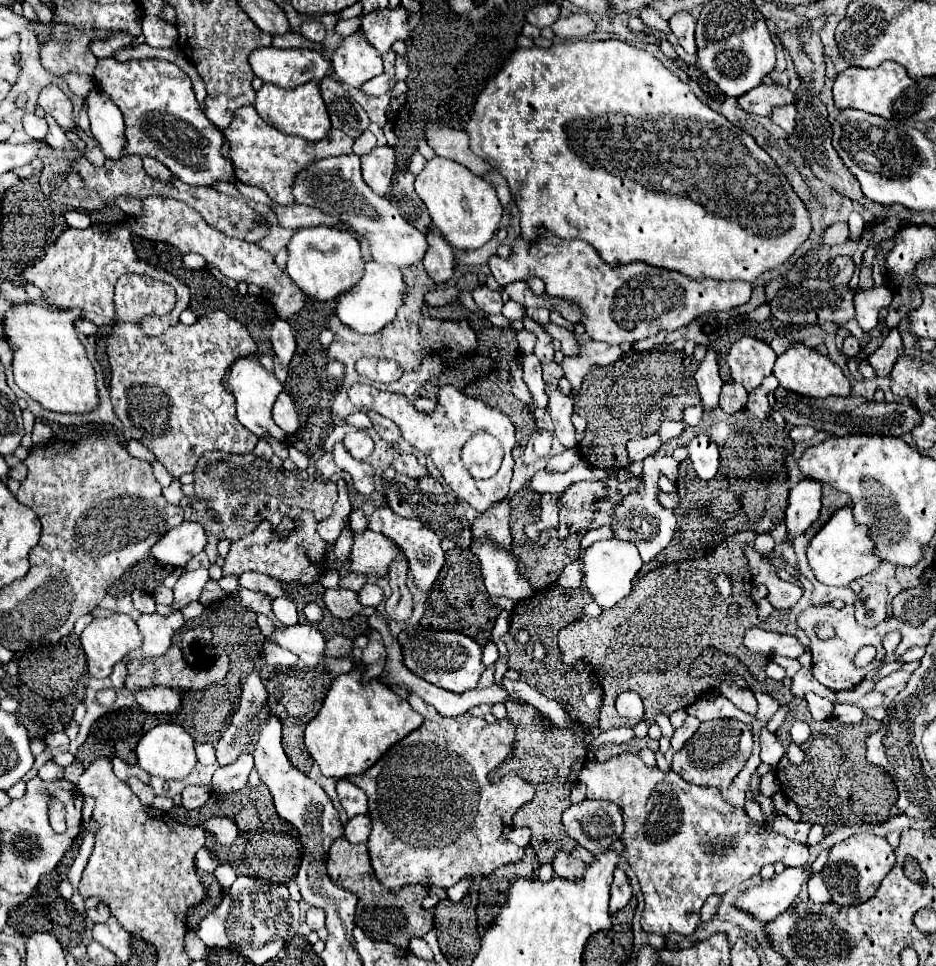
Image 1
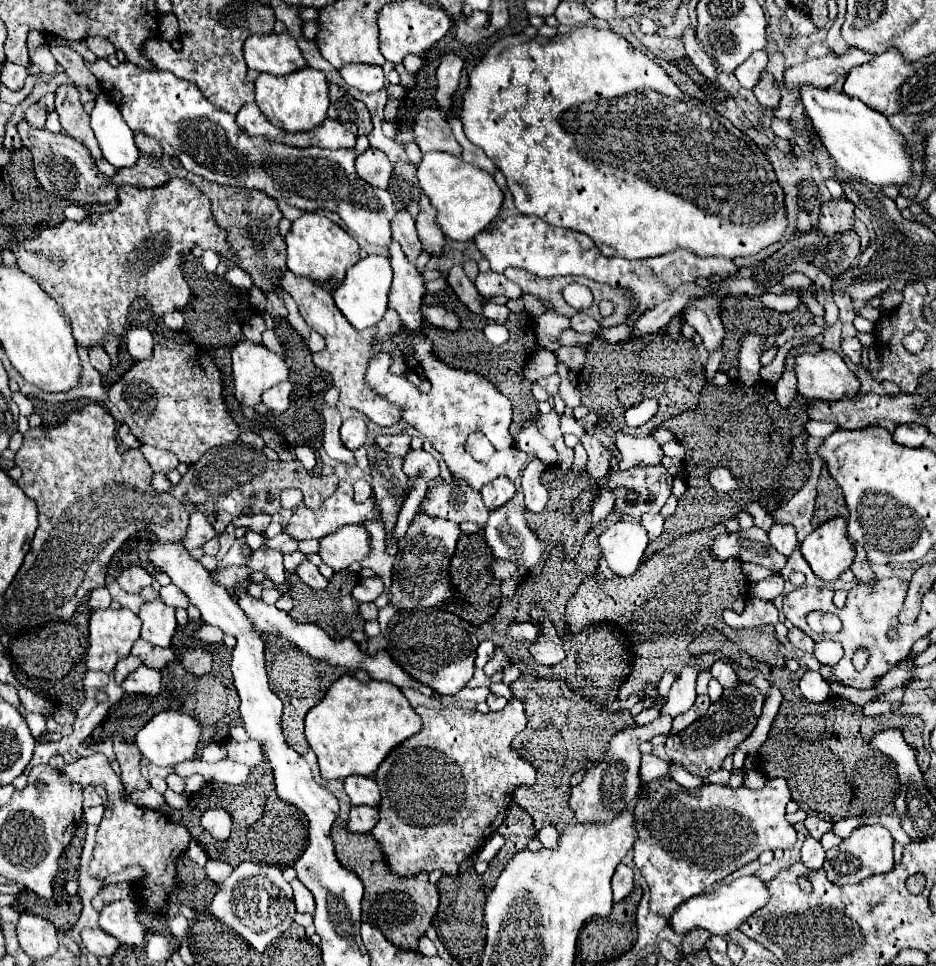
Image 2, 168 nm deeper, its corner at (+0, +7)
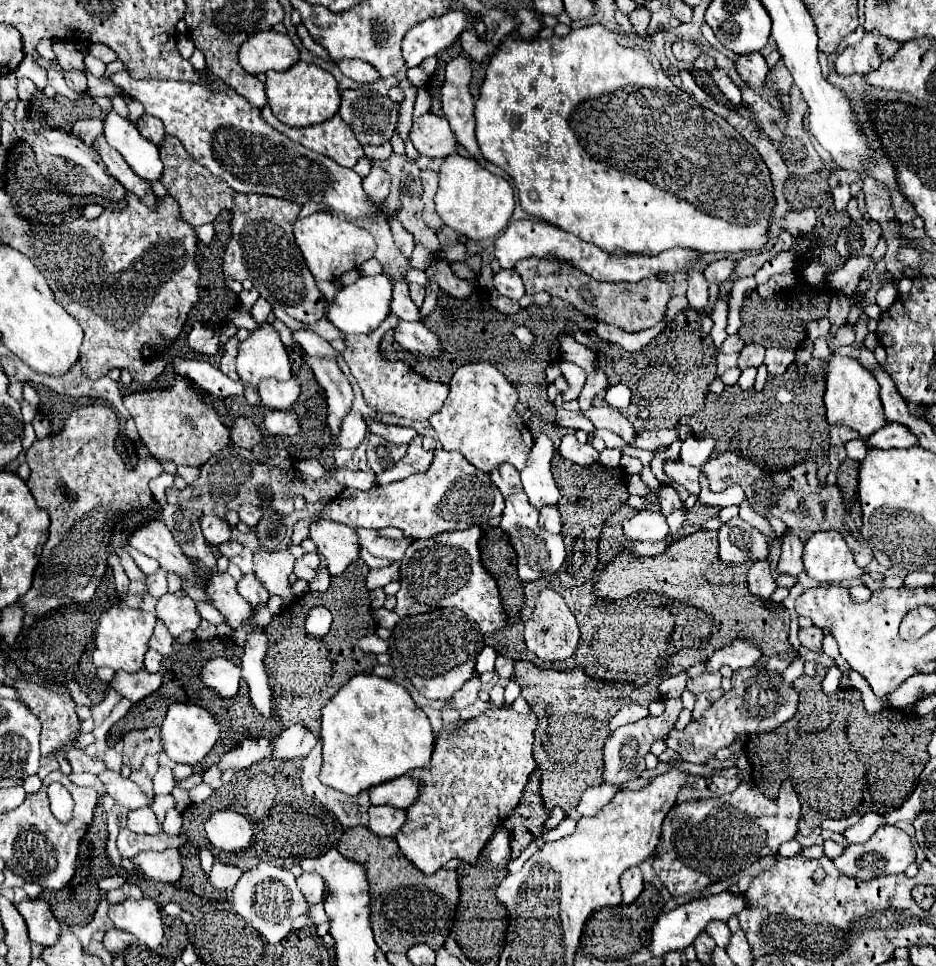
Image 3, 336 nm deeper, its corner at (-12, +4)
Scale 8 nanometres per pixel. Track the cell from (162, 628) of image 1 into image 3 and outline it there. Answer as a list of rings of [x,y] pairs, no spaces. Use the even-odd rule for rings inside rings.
[[[184,591],[160,597],[156,605],[156,617],[168,627],[174,639],[178,639],[188,629],[196,629],[200,623],[200,613],[196,611],[196,603]]]

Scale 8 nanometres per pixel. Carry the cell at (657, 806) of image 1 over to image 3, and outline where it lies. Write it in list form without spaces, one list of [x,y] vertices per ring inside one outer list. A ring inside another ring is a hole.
[[[788,780],[776,799],[768,799],[752,781],[742,781],[728,795],[676,803],[666,815],[664,833],[654,853],[654,873],[672,897],[694,897],[708,885],[744,871],[760,857],[776,855],[782,843],[796,837],[800,816],[801,803]]]

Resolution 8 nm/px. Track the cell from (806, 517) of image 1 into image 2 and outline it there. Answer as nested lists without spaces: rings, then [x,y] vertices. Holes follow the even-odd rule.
[[[772,524],[772,528],[768,530],[768,538],[770,544],[784,554],[786,558],[790,558],[790,554],[796,550],[798,540],[796,540],[796,530],[790,524]]]

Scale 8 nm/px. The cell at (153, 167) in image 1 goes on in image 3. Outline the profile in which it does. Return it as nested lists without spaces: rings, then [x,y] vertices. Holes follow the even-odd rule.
[[[142,115],[140,121],[136,123],[138,131],[142,133],[142,137],[150,139],[154,145],[162,145],[164,143],[164,125],[160,123],[160,119],[150,117],[150,115]]]

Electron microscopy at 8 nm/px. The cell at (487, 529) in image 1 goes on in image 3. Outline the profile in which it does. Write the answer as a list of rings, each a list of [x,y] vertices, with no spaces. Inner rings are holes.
[[[500,465],[496,471],[492,471],[490,475],[492,483],[502,491],[504,499],[512,493],[518,493],[522,491],[522,481],[520,481],[520,473],[512,467],[512,465]]]

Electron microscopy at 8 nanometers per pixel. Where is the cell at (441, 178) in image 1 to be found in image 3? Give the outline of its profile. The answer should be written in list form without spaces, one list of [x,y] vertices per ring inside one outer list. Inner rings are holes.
[[[448,155],[438,175],[440,185],[434,201],[444,225],[452,227],[470,241],[498,237],[508,227],[514,211],[514,191],[506,179],[490,173],[474,159],[462,155]]]

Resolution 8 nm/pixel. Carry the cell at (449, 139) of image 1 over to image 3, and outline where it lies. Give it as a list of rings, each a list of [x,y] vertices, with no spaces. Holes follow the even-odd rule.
[[[426,113],[418,121],[414,121],[410,139],[416,151],[426,157],[448,157],[452,153],[458,153],[458,139],[448,121],[434,113]]]

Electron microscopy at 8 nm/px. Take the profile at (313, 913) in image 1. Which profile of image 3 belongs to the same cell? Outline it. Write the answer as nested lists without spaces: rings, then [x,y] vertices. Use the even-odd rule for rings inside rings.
[[[304,873],[302,877],[298,877],[298,889],[302,891],[302,895],[306,897],[306,901],[310,905],[316,905],[322,901],[324,895],[324,881],[318,875],[312,873]]]

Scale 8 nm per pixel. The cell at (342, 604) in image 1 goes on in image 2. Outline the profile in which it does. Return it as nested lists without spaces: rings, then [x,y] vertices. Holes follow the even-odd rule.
[[[304,560],[302,564],[298,564],[298,568],[294,570],[298,576],[300,576],[300,580],[304,582],[304,584],[308,584],[310,588],[314,588],[314,590],[322,590],[322,588],[326,588],[326,580],[324,580],[324,576],[318,572],[318,568],[312,564],[312,562],[308,562],[308,560]]]

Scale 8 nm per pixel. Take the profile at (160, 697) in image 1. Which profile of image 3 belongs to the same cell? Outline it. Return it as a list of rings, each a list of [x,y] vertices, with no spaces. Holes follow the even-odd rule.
[[[118,671],[114,681],[110,683],[122,697],[130,699],[132,703],[144,699],[146,695],[154,693],[162,685],[162,675],[158,673],[148,673],[148,671],[136,671],[136,673],[124,673]]]

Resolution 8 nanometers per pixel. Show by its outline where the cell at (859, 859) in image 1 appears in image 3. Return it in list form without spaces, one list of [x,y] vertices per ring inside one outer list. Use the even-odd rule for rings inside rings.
[[[882,825],[876,829],[876,833],[862,845],[848,845],[844,853],[834,859],[834,865],[838,867],[840,873],[852,877],[852,879],[862,879],[870,881],[876,877],[884,875],[898,875],[904,873],[906,867],[916,859],[916,849],[912,845],[912,839],[898,827],[892,825]]]

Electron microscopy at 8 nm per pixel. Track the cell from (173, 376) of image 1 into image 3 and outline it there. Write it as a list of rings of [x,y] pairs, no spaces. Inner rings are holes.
[[[176,377],[174,385],[168,389],[148,389],[148,391],[138,391],[130,393],[124,397],[124,405],[130,411],[132,419],[136,421],[138,433],[142,443],[152,451],[154,457],[158,459],[172,459],[178,465],[192,465],[192,467],[202,467],[216,451],[226,447],[230,443],[230,429],[222,423],[220,415],[206,405],[202,393],[192,389],[190,381],[186,377]]]

